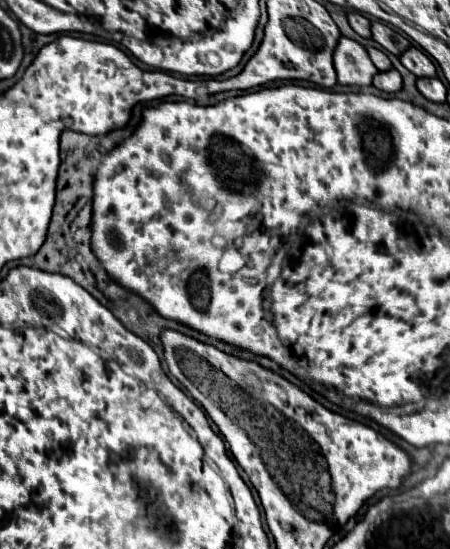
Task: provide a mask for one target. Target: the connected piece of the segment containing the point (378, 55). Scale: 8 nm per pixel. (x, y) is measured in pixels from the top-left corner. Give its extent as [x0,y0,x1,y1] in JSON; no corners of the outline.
[367,46,393,72]

